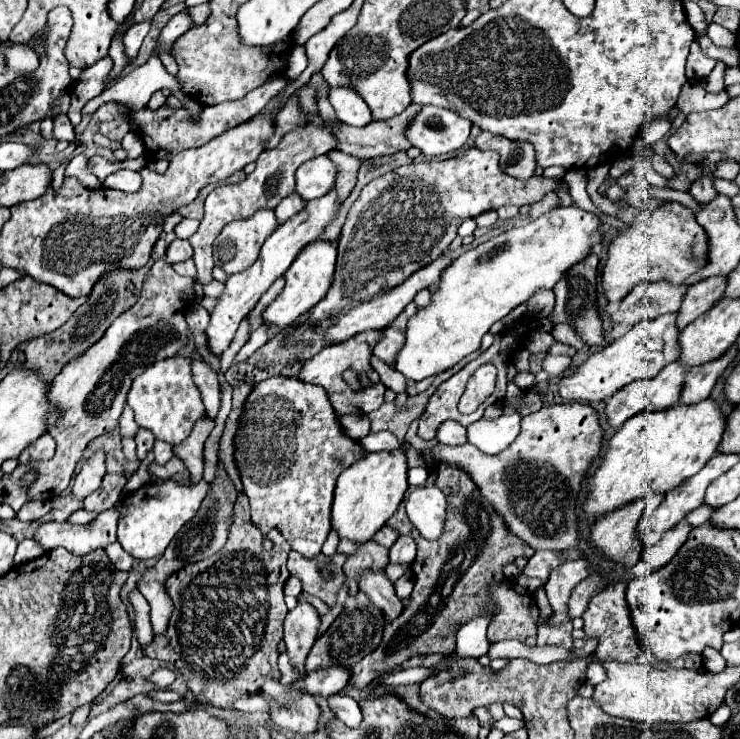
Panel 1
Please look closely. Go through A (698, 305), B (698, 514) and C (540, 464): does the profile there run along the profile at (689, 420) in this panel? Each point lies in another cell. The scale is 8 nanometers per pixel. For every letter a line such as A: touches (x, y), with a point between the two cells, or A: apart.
A: apart
B: apart
C: touches (586, 477)

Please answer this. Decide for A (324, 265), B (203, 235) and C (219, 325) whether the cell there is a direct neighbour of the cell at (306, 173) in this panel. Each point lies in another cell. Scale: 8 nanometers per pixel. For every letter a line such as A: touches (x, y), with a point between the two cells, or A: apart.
A: apart
B: touches (301, 164)
C: touches (321, 195)

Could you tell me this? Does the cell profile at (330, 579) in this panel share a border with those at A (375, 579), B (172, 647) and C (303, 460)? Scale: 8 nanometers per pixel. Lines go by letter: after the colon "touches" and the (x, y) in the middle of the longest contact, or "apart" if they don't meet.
A: apart
B: touches (286, 564)
C: touches (305, 556)

